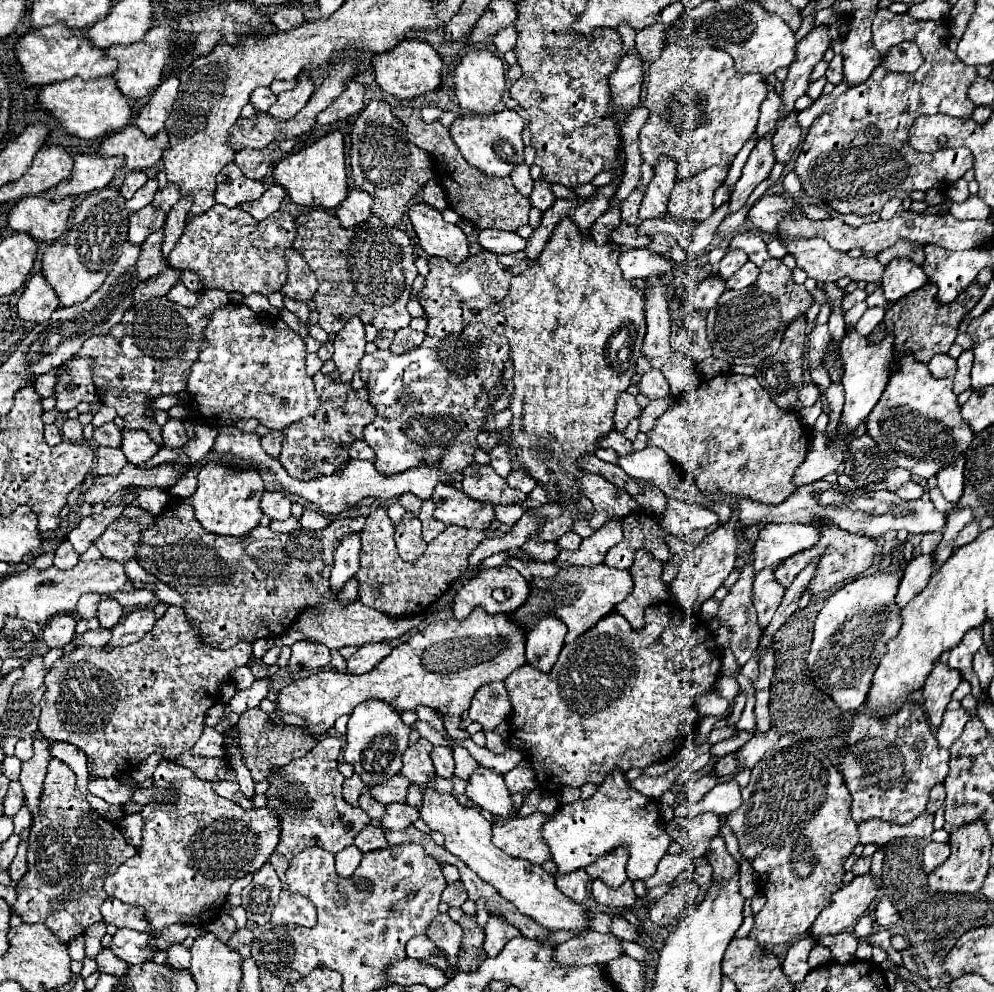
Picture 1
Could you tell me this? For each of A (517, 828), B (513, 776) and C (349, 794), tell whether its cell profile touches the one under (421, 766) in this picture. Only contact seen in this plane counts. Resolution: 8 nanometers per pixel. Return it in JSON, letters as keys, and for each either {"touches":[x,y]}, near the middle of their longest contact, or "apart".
{"A":"apart","B":"apart","C":"apart"}

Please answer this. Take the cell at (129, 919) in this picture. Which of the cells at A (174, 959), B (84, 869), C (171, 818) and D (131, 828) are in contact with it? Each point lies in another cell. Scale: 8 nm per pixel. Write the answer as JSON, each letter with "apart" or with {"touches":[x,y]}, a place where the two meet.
{"A":"apart","B":{"touches":[100,908]},"C":{"touches":[133,906]},"D":"apart"}

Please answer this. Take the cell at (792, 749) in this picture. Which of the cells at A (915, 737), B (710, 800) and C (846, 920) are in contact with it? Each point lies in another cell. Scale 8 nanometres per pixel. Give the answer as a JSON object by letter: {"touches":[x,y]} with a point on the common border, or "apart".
{"A":{"touches":[850,795]},"B":{"touches":[738,806]},"C":{"touches":[825,907]}}

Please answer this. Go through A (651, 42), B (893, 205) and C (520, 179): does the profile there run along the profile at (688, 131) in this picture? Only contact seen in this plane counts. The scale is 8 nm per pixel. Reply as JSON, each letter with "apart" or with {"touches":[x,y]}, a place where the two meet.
{"A":{"touches":[659,55]},"B":"apart","C":"apart"}

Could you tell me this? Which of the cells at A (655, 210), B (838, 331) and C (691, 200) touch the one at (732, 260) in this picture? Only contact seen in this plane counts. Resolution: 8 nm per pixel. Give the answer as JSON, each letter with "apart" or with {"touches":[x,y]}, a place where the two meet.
{"A":"apart","B":"apart","C":"apart"}

